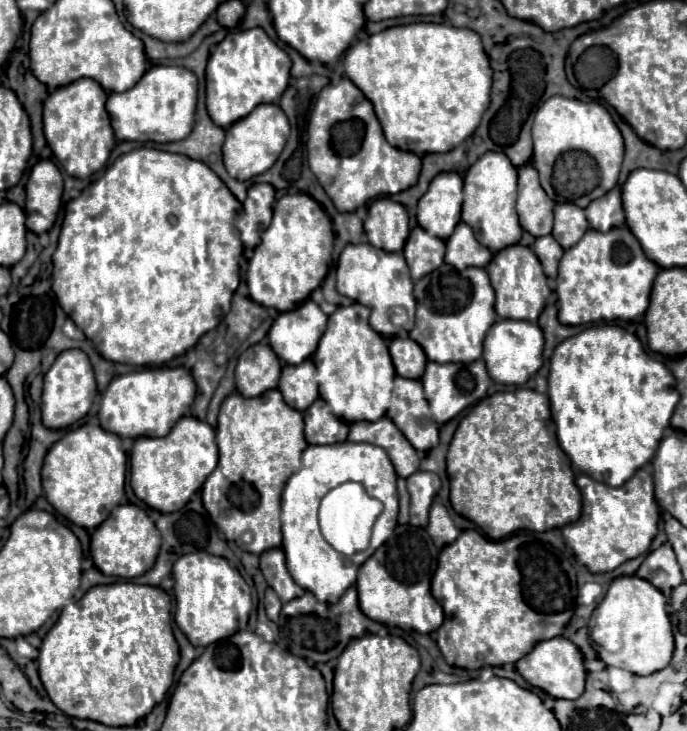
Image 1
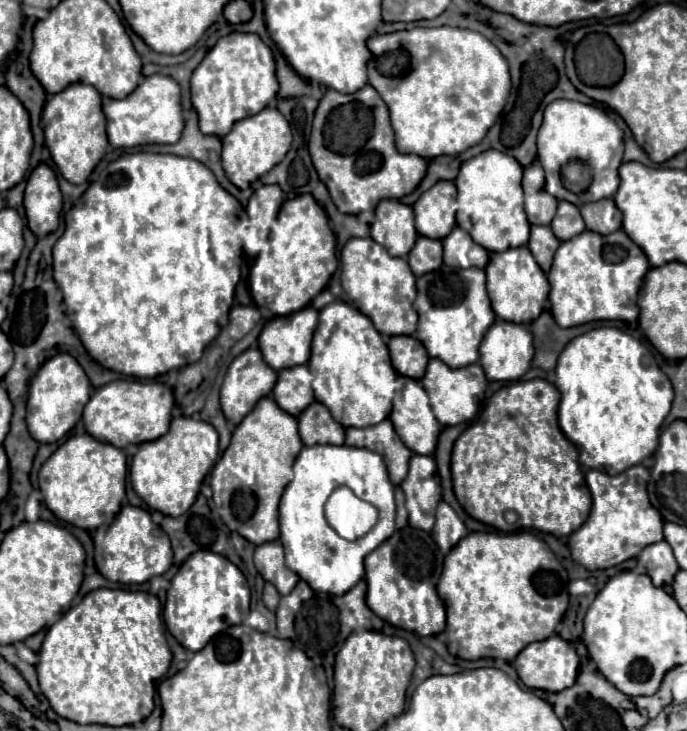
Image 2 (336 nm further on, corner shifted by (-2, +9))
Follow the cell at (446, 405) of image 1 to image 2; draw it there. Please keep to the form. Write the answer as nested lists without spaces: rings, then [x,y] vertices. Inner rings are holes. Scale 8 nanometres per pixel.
[[[429,359],[421,385],[429,395],[437,421],[441,421],[441,425],[457,425],[457,423],[473,419],[479,413],[479,409],[485,401],[487,377],[479,363],[473,363],[473,365],[467,365],[461,369],[449,369],[441,359]]]

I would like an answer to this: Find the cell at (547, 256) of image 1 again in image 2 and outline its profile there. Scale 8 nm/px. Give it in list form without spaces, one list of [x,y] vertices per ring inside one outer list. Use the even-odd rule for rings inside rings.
[[[533,225],[527,247],[531,249],[531,253],[533,253],[535,261],[541,265],[541,269],[547,273],[551,263],[553,263],[553,255],[555,255],[555,251],[559,247],[559,239],[551,231],[551,227],[547,227],[547,225]]]

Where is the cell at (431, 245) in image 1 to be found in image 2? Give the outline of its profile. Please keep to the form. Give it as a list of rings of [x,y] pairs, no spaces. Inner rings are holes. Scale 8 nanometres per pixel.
[[[419,237],[417,245],[411,249],[411,253],[407,255],[409,267],[413,269],[413,273],[417,277],[439,269],[443,263],[443,245],[437,239],[429,239],[429,237]]]

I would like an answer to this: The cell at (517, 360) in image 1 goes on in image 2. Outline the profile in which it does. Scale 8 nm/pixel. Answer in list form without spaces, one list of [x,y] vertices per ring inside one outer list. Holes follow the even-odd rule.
[[[497,319],[489,327],[489,331],[487,331],[487,335],[481,343],[479,363],[485,369],[485,375],[489,371],[491,381],[517,381],[527,373],[527,369],[531,365],[531,359],[533,359],[533,351],[535,351],[533,349],[533,335],[529,333],[527,325]]]

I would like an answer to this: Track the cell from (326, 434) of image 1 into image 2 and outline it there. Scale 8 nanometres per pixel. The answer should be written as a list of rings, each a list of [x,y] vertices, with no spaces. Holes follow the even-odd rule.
[[[313,401],[299,417],[299,433],[305,445],[317,443],[333,443],[343,445],[345,441],[345,427],[337,423],[329,409],[319,401]]]

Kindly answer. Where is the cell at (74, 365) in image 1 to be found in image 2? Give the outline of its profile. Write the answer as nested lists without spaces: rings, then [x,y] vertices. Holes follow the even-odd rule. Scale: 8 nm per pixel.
[[[57,353],[51,357],[33,377],[29,385],[29,399],[27,399],[27,425],[29,433],[39,443],[53,443],[67,435],[75,423],[81,419],[83,407],[91,397],[91,383],[77,363],[77,359],[69,353]]]

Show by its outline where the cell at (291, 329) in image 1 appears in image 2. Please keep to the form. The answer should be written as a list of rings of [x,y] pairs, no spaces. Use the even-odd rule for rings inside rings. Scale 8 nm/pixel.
[[[309,305],[297,313],[267,321],[259,335],[259,349],[265,361],[269,361],[277,371],[289,365],[307,363],[317,317],[319,311]]]

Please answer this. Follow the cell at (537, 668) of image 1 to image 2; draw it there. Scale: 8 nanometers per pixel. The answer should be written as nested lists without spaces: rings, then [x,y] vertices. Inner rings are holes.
[[[551,635],[543,641],[535,641],[527,645],[513,661],[513,667],[519,679],[529,689],[543,689],[543,691],[563,691],[575,685],[577,671],[579,671],[579,655],[577,651],[559,635]]]

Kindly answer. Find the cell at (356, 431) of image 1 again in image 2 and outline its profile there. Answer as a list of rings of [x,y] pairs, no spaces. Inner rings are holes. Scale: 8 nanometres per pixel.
[[[385,419],[377,425],[371,425],[371,427],[363,427],[363,429],[349,427],[345,445],[357,445],[357,447],[373,449],[373,451],[377,449],[377,453],[381,453],[385,457],[385,465],[389,469],[391,481],[395,485],[399,485],[405,479],[409,459],[413,453],[401,441],[401,437],[395,433],[393,423],[389,419]]]

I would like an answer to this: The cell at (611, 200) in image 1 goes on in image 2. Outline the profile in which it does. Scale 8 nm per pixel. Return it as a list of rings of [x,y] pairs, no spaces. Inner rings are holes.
[[[601,199],[581,205],[581,215],[589,231],[595,233],[613,233],[621,229],[621,211],[613,199]]]

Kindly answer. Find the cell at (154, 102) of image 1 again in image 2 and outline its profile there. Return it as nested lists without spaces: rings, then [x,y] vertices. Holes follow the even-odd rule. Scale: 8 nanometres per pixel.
[[[149,75],[125,99],[103,97],[103,113],[107,117],[107,135],[113,147],[137,147],[147,143],[177,143],[185,127],[181,113],[181,89],[173,77]]]

